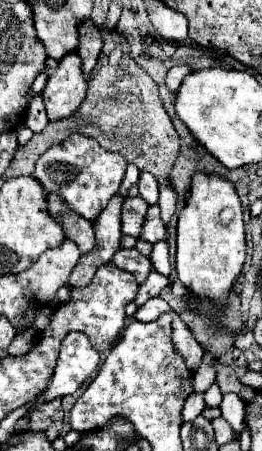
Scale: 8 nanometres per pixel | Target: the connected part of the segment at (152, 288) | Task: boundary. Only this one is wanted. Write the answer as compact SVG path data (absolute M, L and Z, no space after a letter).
M151 271L151 273L149 273L149 279L145 281L145 285L139 287L139 293L137 293L137 297L135 297L137 307L141 307L145 301L157 297L165 287L167 287L167 277L165 277L165 275L159 275L157 271Z

